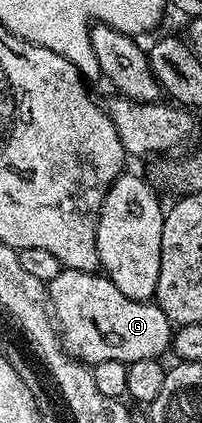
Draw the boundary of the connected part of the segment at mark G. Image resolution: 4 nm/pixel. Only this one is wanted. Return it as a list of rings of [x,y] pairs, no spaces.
[[[60,269],[59,275],[49,284],[49,304],[56,309],[56,315],[61,316],[67,324],[69,341],[79,346],[89,364],[105,360],[129,363],[146,358],[162,359],[163,353],[172,349],[173,323],[167,319],[163,309],[154,301],[138,302],[125,296],[125,292],[121,292],[121,288],[117,288],[102,273]]]

